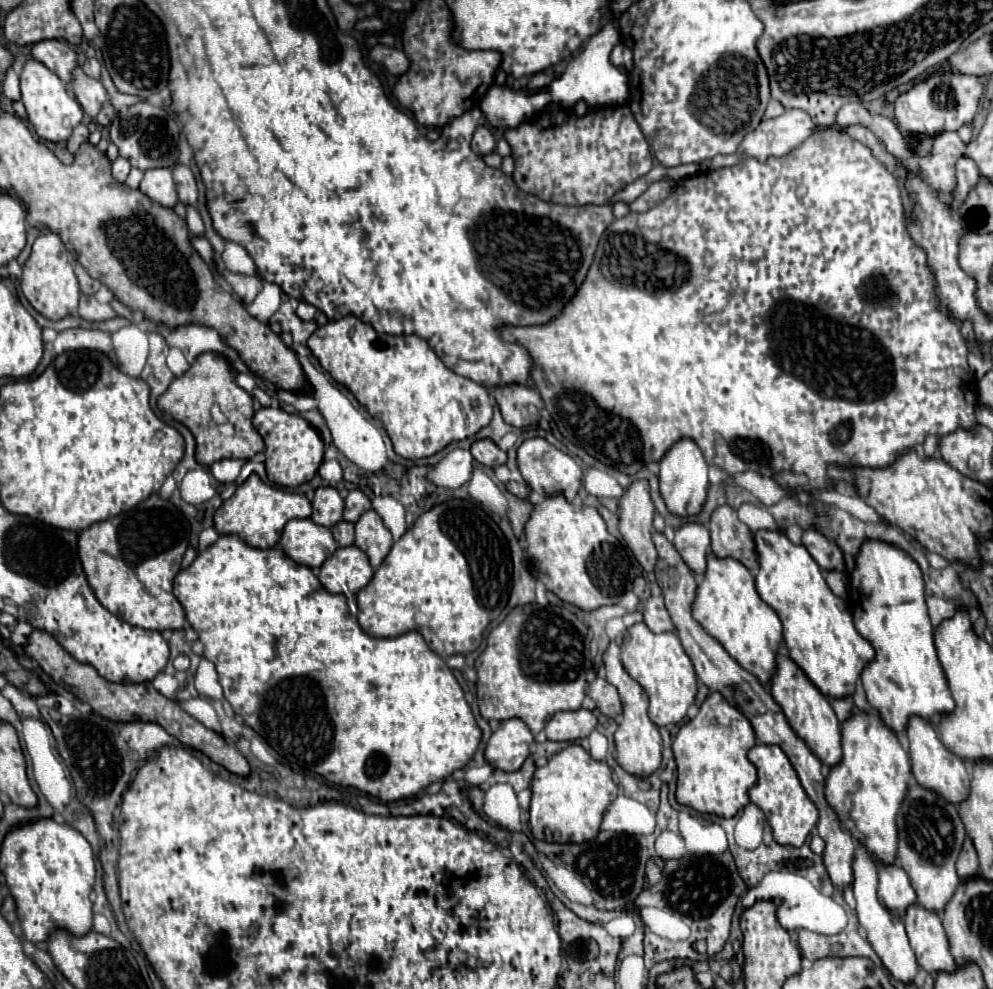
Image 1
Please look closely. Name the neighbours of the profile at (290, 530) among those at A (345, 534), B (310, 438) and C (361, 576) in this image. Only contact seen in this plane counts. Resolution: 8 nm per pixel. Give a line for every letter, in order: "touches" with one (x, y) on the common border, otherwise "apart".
A: touches (334, 537)
B: apart
C: touches (327, 559)

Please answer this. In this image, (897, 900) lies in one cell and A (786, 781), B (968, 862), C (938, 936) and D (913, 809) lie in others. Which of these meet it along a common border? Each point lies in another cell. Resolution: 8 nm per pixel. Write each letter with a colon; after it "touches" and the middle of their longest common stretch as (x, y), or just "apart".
A: apart
B: apart
C: touches (906, 908)
D: touches (908, 879)

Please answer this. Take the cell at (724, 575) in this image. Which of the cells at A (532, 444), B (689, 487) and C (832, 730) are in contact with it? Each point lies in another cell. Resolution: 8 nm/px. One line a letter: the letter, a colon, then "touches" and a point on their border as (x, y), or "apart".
A: apart
B: apart
C: touches (774, 666)

